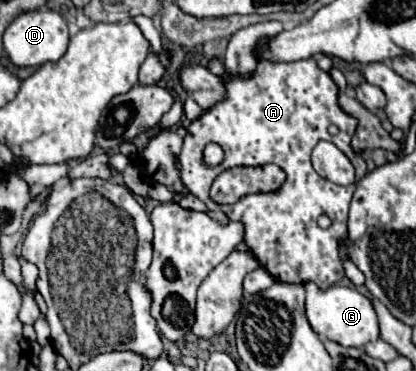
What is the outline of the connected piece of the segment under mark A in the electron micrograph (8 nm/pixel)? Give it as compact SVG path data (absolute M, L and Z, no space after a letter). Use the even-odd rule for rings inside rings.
M261 38L255 44L255 72L247 78L223 76L225 98L187 128L179 154L183 166L181 180L185 188L207 206L207 210L223 210L231 220L243 224L249 254L255 256L277 282L315 282L325 290L345 278L339 246L347 242L347 212L355 184L339 186L319 176L311 166L311 150L321 140L333 142L353 162L357 180L367 174L367 162L363 152L351 148L357 120L339 106L339 88L331 74L321 70L315 58L297 62L263 58L263 48L269 40L271 38ZM329 124L339 128L337 136L329 136ZM209 142L217 142L225 150L225 160L215 168L203 164L203 148ZM269 162L277 164L287 174L279 190L247 194L229 206L215 204L209 198L209 188L221 172L235 166L263 166ZM323 214L331 218L331 226L325 230L317 224L317 218Z

